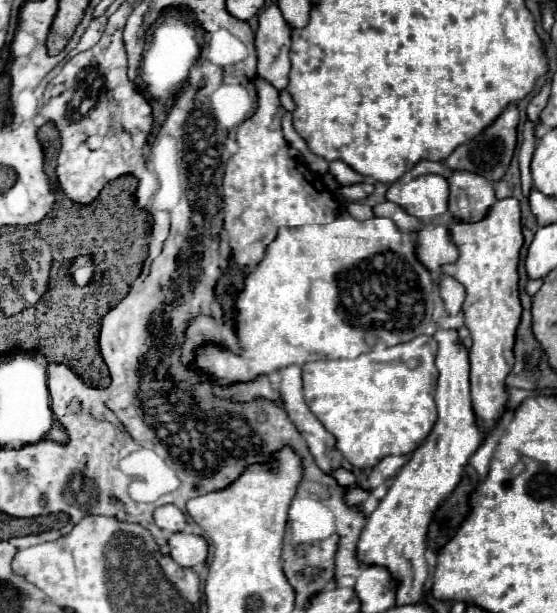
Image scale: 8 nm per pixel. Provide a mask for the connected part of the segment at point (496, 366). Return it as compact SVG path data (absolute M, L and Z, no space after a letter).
M516 198L496 200L480 222L454 220L448 224L448 232L460 256L456 262L442 266L442 272L454 276L466 288L462 312L464 326L472 336L472 346L468 350L472 406L478 426L488 434L496 428L506 406L504 380L514 366L512 348L522 314L518 298L518 258L524 242L520 228L520 204Z

